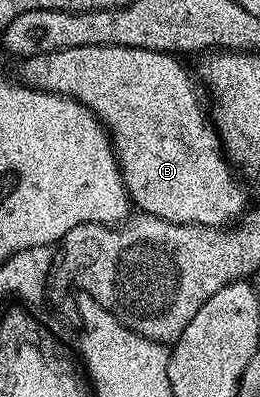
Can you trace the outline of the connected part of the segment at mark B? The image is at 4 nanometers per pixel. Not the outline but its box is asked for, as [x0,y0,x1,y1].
[18,46,244,227]

